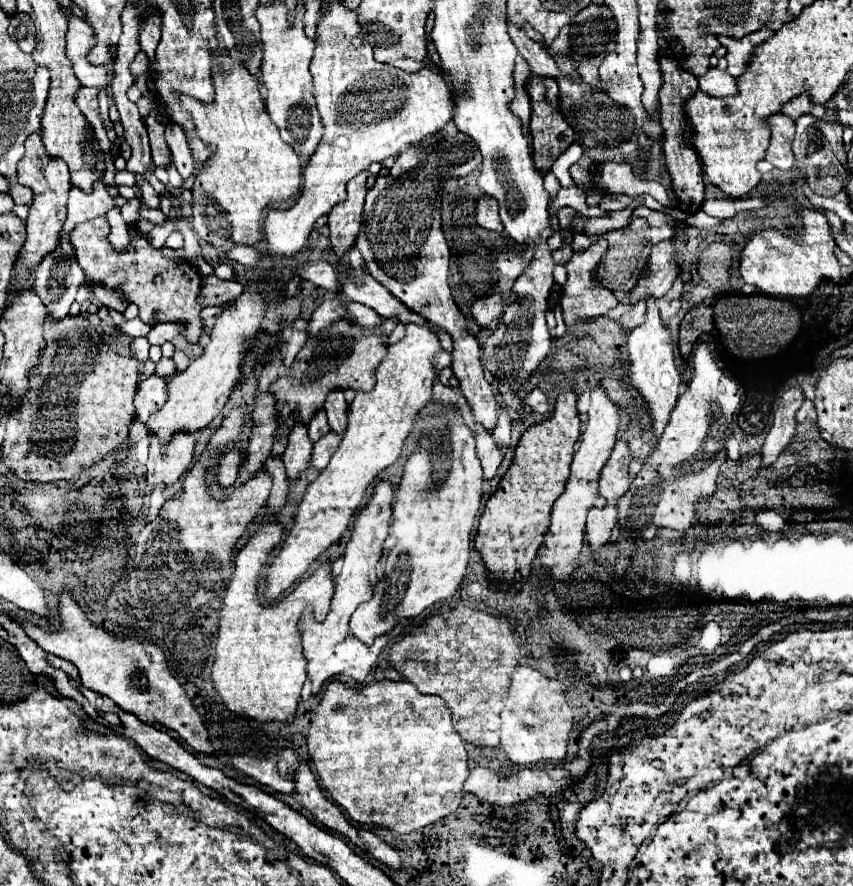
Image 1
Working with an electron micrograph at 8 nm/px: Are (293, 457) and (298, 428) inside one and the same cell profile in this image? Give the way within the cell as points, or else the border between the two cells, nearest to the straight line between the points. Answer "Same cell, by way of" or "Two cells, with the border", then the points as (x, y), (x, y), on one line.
Same cell, by way of (296, 444)

